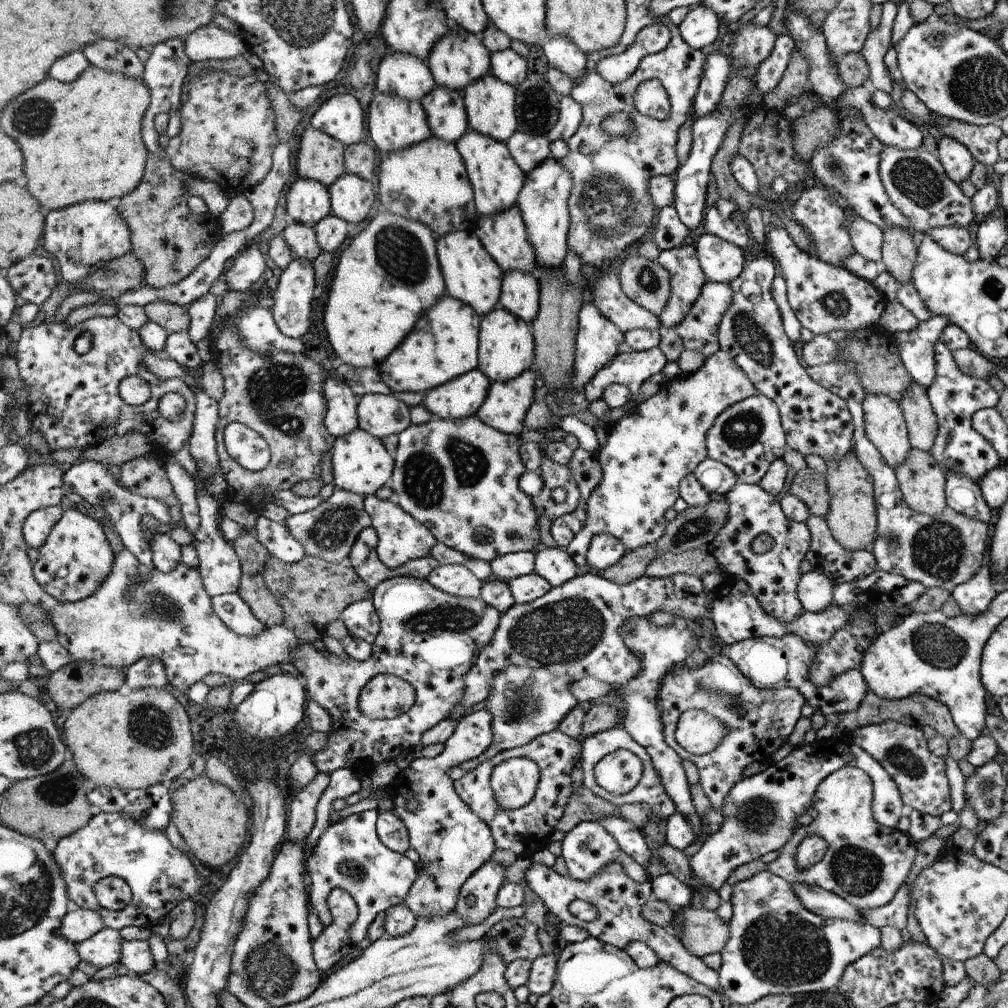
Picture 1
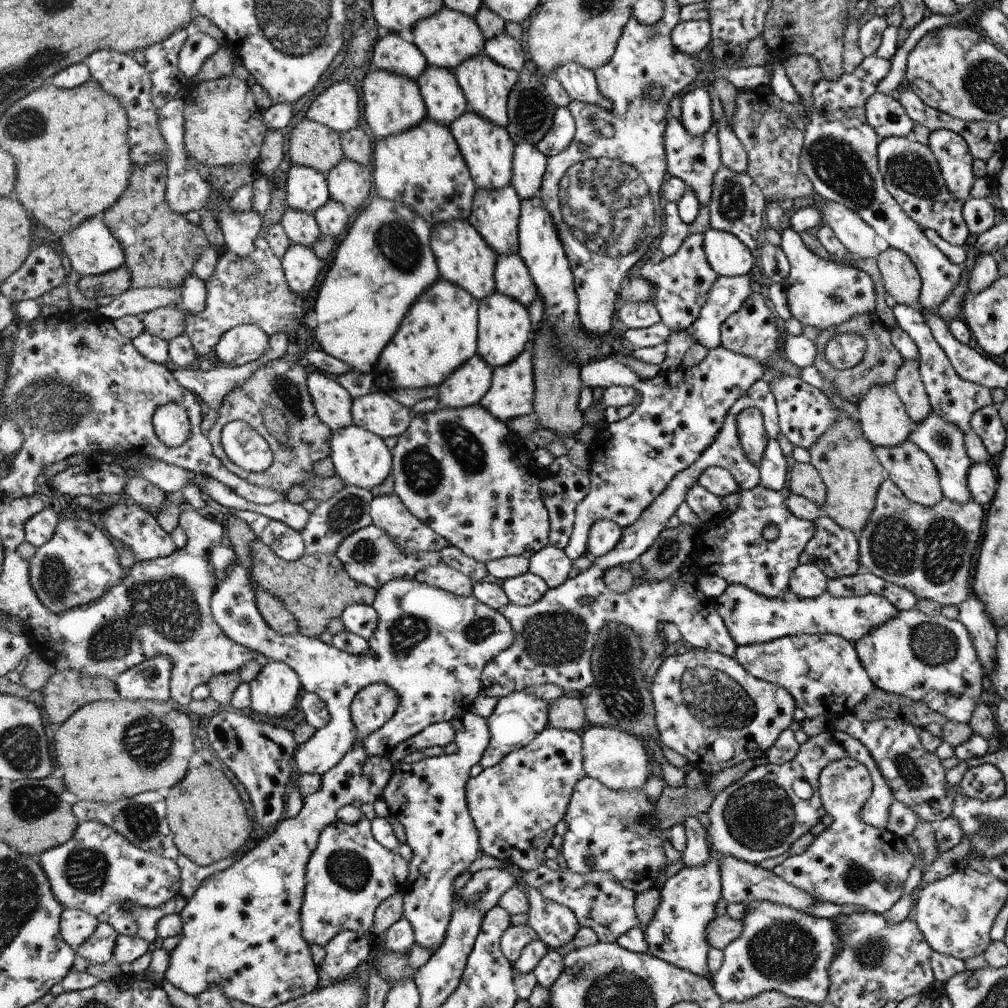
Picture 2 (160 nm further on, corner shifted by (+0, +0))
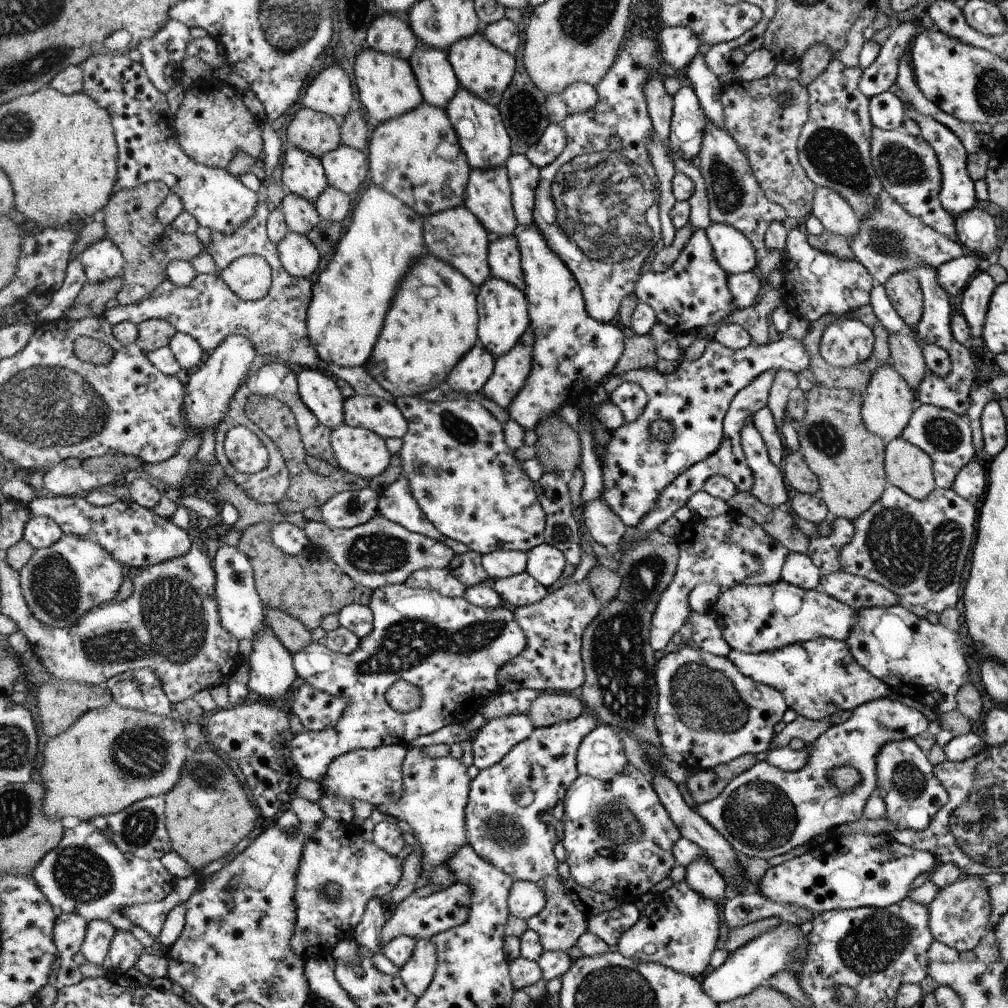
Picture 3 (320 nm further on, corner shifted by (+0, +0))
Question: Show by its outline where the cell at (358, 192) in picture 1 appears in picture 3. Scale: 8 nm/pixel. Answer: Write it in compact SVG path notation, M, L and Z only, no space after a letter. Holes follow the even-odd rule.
M339 144L320 159L326 169L329 184L354 198L368 176L369 160L366 160L364 151L347 144Z

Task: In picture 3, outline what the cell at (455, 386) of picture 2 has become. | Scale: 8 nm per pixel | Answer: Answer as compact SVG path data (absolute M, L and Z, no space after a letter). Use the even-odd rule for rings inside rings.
M482 344L471 348L448 375L448 386L451 390L472 393L483 390L487 380L494 374L496 356Z

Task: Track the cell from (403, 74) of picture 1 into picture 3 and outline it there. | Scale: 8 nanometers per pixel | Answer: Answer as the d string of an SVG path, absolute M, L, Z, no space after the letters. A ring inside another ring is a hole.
M382 11L371 22L365 42L370 49L402 57L410 62L409 58L418 44L418 38L410 25L396 13Z

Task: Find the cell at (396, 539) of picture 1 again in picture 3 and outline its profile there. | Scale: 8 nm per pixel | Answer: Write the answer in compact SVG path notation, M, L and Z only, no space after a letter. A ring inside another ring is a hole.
M400 474L396 481L381 491L378 502L379 514L388 520L404 525L404 528L410 529L412 532L432 537L437 541L444 541L452 547L455 554L461 555L469 551L465 544L444 536L428 520L428 516L424 514L413 495L409 478L406 475Z

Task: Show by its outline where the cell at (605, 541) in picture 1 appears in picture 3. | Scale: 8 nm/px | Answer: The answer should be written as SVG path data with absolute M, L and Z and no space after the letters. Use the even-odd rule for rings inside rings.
M595 498L583 506L583 518L592 538L602 546L619 544L624 540L628 526L611 506L602 499Z

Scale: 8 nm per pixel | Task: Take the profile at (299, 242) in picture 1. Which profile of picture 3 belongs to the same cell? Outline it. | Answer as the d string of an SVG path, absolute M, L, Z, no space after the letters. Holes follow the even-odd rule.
M287 191L280 204L280 209L289 230L295 233L307 234L321 219L313 201Z

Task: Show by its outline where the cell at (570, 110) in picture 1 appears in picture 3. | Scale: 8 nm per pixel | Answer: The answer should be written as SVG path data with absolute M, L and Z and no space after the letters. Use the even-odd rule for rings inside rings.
M548 125L540 140L526 151L528 160L536 168L544 168L562 154L566 146L566 137L562 125Z

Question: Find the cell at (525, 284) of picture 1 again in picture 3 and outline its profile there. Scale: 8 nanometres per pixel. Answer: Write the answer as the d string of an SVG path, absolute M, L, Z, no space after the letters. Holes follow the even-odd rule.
M517 233L508 236L494 236L490 242L491 274L519 288L526 288L526 273L523 271Z

